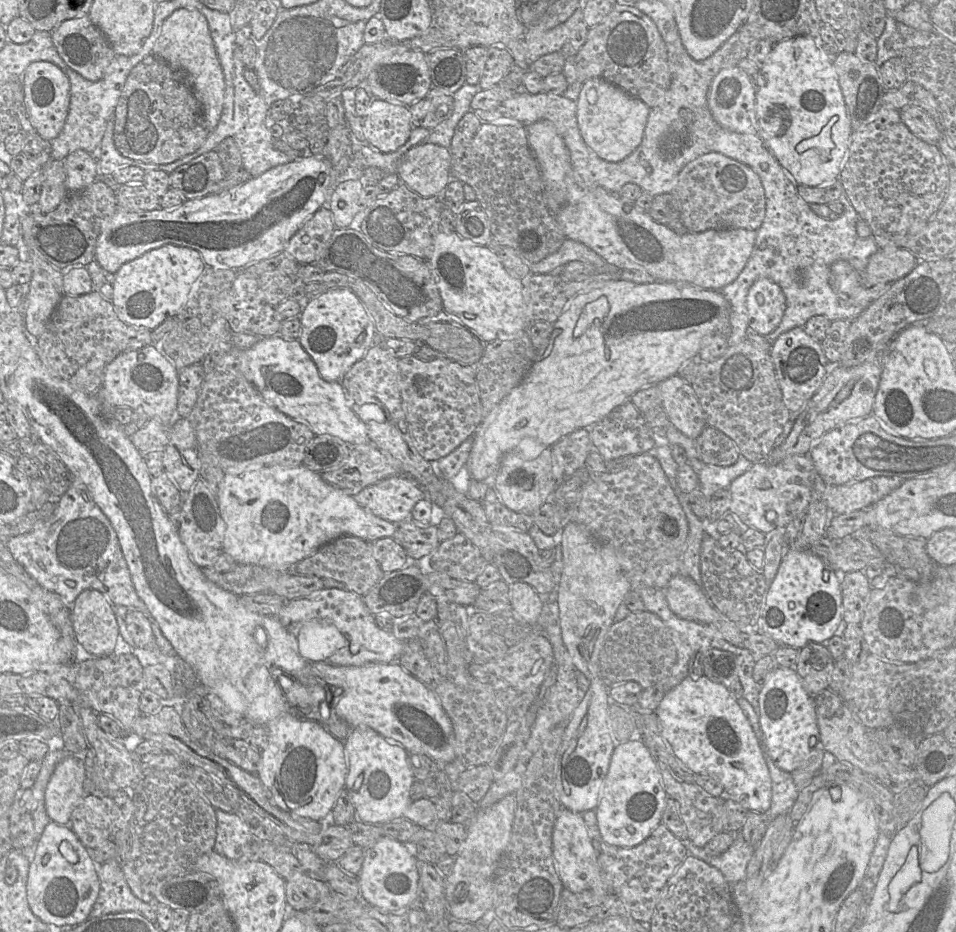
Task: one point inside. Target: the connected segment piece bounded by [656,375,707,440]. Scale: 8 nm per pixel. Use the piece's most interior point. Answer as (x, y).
(679, 401)

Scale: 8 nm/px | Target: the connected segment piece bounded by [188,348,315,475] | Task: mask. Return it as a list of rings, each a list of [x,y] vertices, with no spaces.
[[[233,348],[219,361],[214,370],[204,377],[197,402],[188,418],[200,452],[214,460],[225,473],[233,475],[265,466],[303,465],[306,449],[315,434],[306,424],[295,421],[271,406],[246,379],[240,369],[240,355],[244,350]]]

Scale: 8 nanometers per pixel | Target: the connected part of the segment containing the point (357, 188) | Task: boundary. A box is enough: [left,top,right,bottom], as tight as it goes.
[327,179,364,228]

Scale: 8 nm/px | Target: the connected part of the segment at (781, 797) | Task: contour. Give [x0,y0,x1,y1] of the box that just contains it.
[765,752,799,822]

